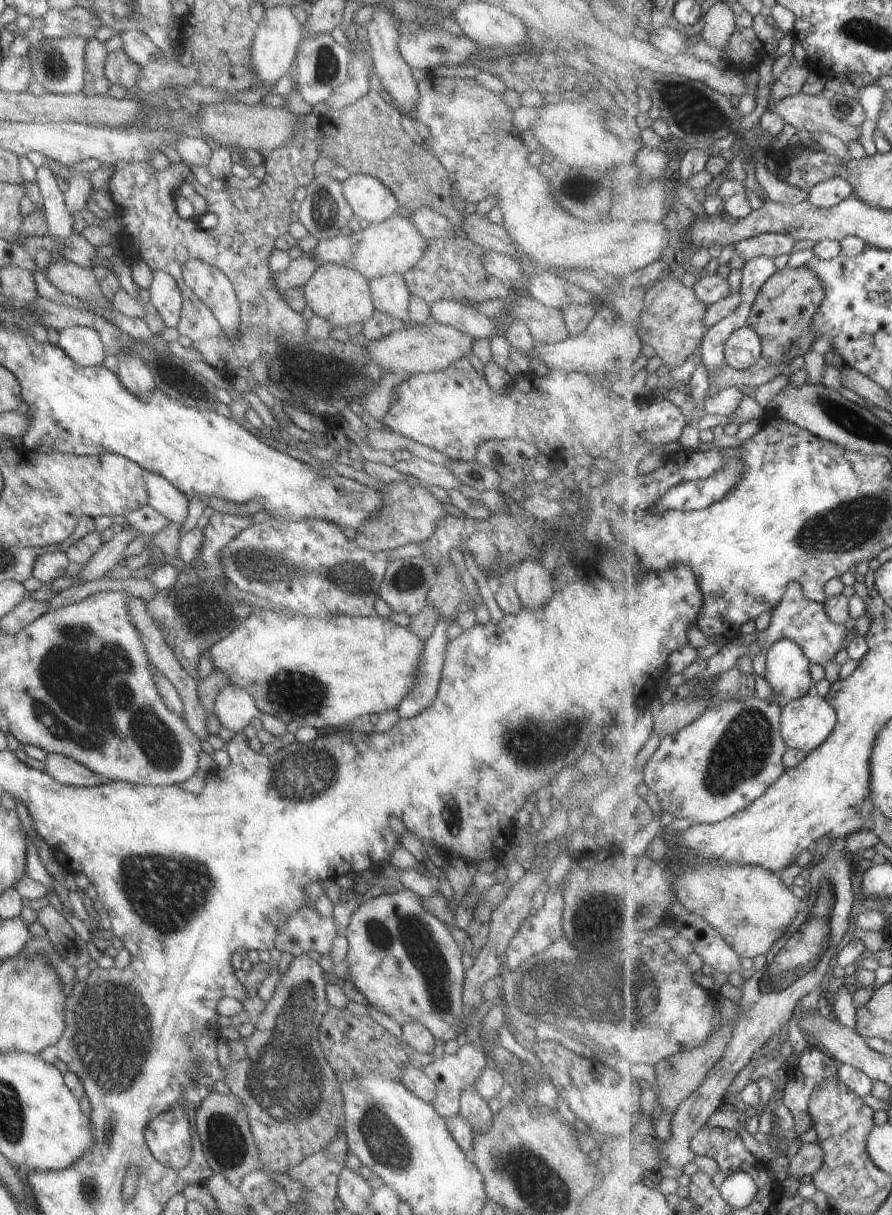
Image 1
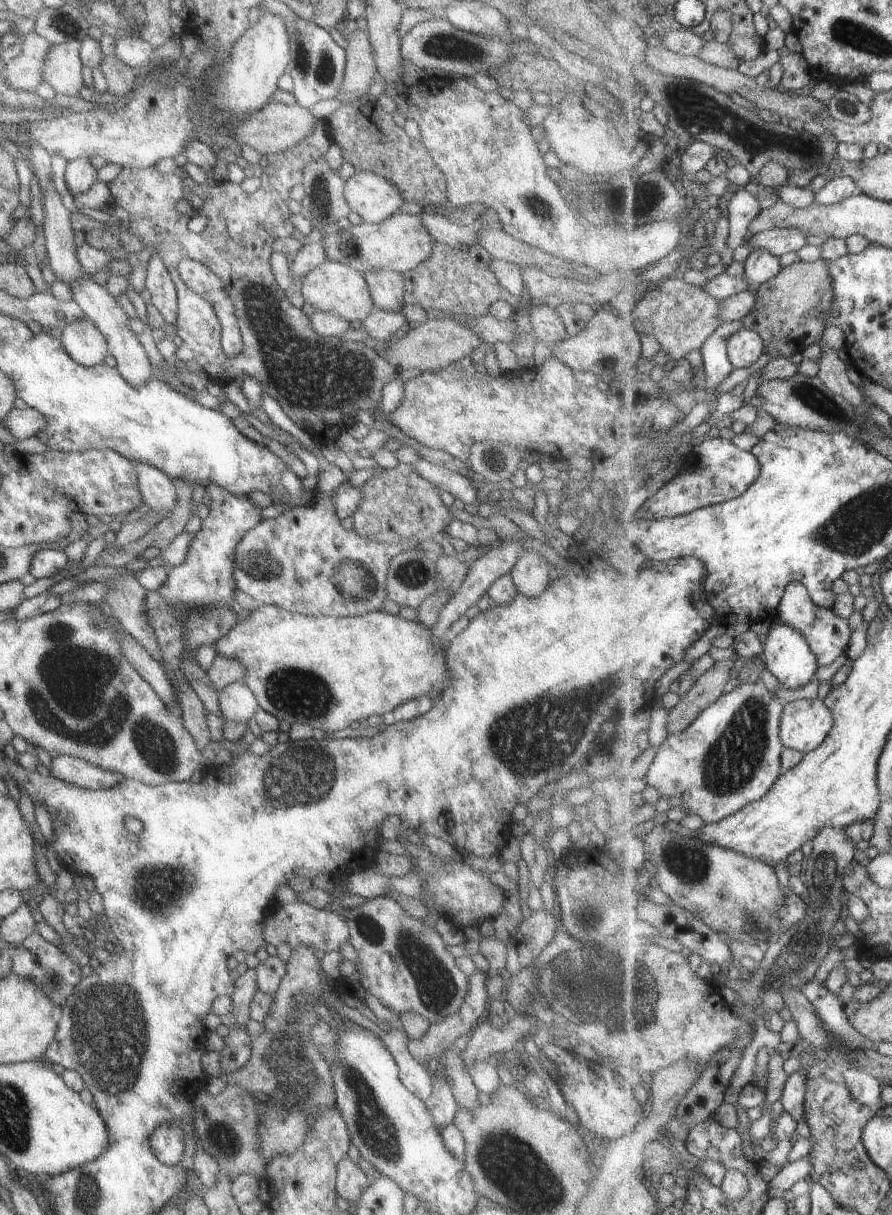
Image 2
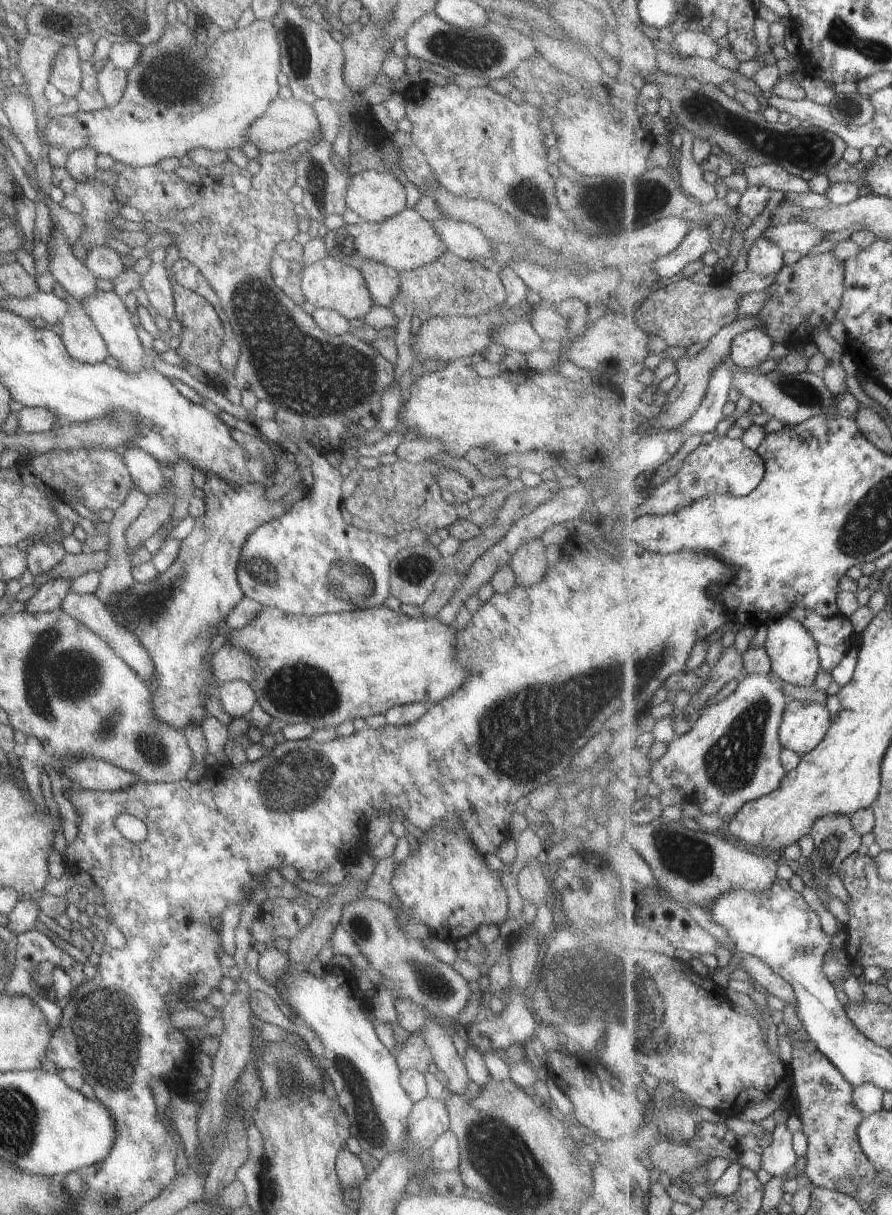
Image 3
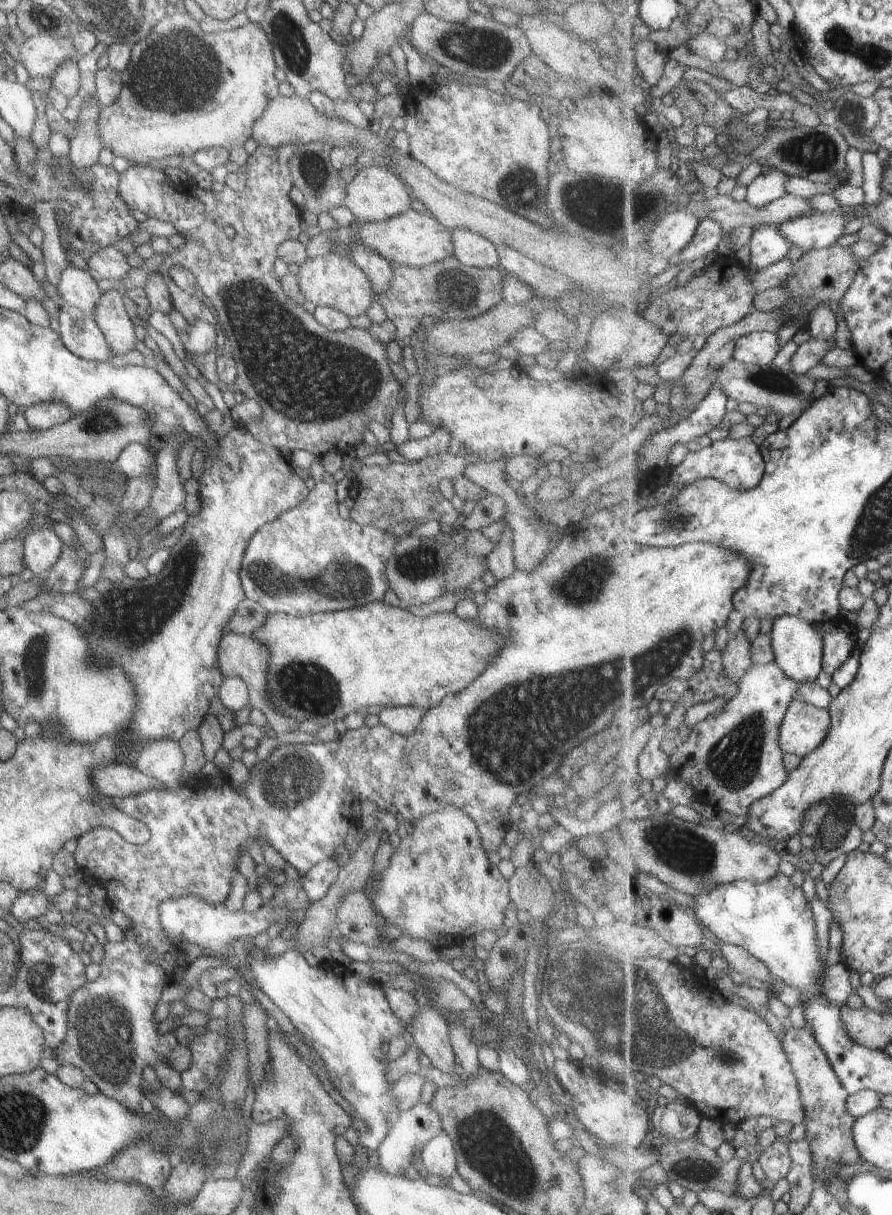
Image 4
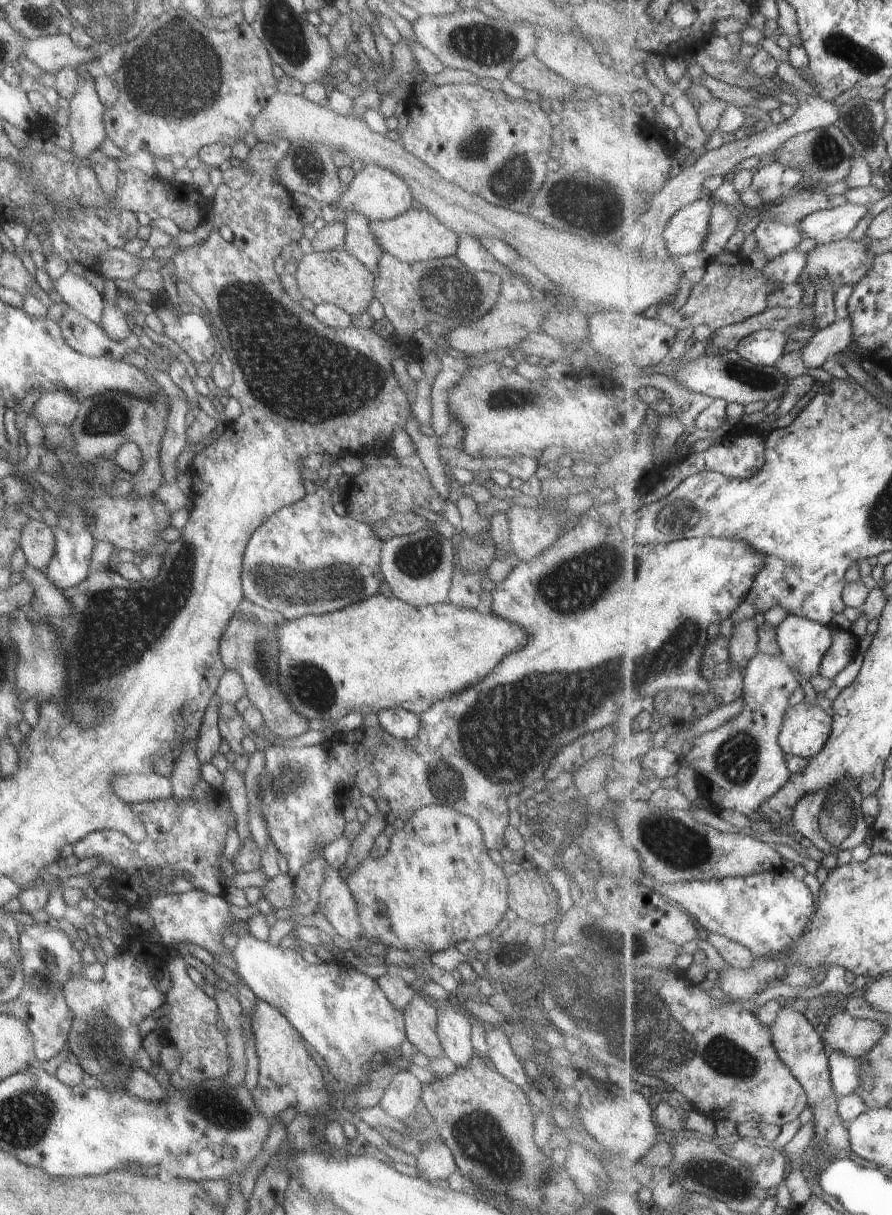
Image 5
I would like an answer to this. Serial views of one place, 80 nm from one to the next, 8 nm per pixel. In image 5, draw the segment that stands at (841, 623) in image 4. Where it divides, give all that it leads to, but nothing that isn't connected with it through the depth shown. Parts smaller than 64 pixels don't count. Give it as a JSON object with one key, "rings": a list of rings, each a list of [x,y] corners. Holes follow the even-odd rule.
{"rings":[[[830,626],[835,632],[833,644],[821,663],[820,675],[835,678],[859,653],[860,637],[853,635],[849,629]]]}

